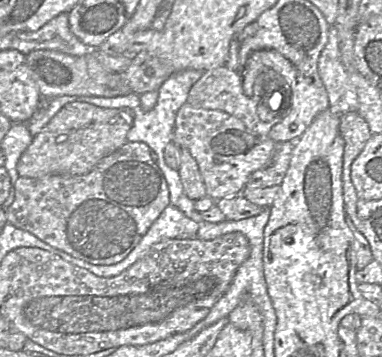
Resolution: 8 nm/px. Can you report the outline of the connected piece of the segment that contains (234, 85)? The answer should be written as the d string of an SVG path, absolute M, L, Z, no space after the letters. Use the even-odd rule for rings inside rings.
M225 65L205 71L191 87L186 102L196 108L228 113L240 119L250 131L260 136L269 136L271 128L279 124L286 115L285 107L283 112L279 114L277 110L271 112L264 106L266 112L273 115L273 119L270 121L262 121L258 115L259 101L252 101L251 97L245 95L240 75L238 72L228 69Z

